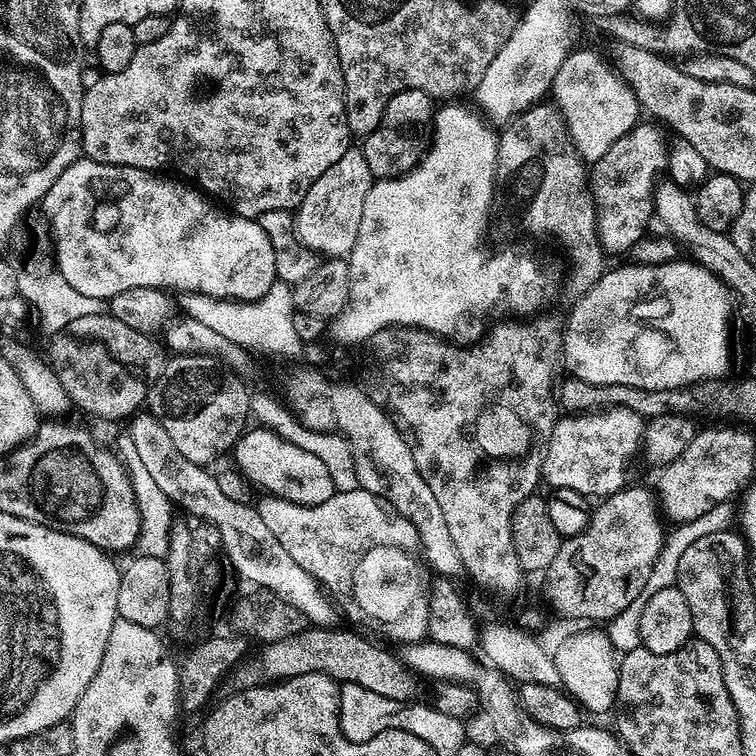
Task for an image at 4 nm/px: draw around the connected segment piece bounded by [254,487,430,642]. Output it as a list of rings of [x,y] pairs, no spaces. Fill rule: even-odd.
[[[358,487],[356,490],[347,491],[346,493],[336,492],[330,498],[326,498],[326,502],[315,504],[312,508],[305,508],[302,504],[295,504],[289,500],[283,500],[275,494],[261,495],[261,500],[255,501],[254,507],[256,513],[262,518],[262,522],[266,522],[266,527],[270,530],[270,534],[274,534],[274,538],[278,538],[278,542],[282,542],[282,550],[286,550],[286,554],[290,554],[290,558],[294,558],[294,562],[298,562],[298,566],[302,566],[302,570],[306,570],[320,583],[333,597],[341,596],[344,600],[352,600],[352,604],[369,620],[372,624],[381,624],[384,628],[392,631],[392,636],[396,640],[404,640],[400,642],[419,642],[428,635],[428,593],[429,585],[424,584],[424,580],[420,577],[420,564],[422,568],[422,549],[420,539],[418,538],[418,530],[414,530],[414,526],[410,526],[410,522],[406,522],[406,518],[402,518],[397,512],[389,511],[383,500],[377,498],[374,494],[370,494],[365,488]]]

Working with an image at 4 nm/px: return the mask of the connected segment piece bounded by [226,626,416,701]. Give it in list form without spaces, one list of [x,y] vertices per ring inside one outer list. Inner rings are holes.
[[[309,626],[304,631],[282,638],[273,644],[265,644],[253,660],[241,659],[234,671],[227,677],[229,689],[267,686],[273,682],[289,680],[298,674],[321,672],[340,684],[357,684],[382,694],[384,698],[395,700],[413,699],[412,691],[416,684],[413,673],[409,671],[399,655],[387,652],[376,644],[371,644],[356,632],[343,632],[340,626]]]

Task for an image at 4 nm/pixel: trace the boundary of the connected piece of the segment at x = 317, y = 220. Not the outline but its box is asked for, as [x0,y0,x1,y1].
[295,146,374,258]

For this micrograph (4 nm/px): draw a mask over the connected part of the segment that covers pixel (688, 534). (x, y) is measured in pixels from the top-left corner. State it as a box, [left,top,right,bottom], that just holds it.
[606,503,733,654]

